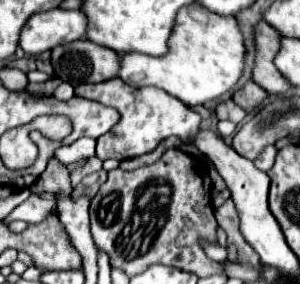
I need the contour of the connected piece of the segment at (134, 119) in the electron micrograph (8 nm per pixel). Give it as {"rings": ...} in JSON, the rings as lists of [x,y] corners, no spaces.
{"rings":[[[110,78],[108,82],[100,84],[80,84],[76,86],[76,96],[102,102],[120,112],[118,124],[112,126],[108,134],[102,134],[98,138],[96,156],[102,160],[106,158],[128,160],[142,156],[146,152],[152,152],[168,136],[180,136],[186,144],[190,144],[190,136],[200,128],[200,116],[192,108],[184,106],[178,98],[172,98],[170,94],[164,94],[164,90],[156,88],[144,88],[144,90],[132,88],[124,84],[120,78]]]}

